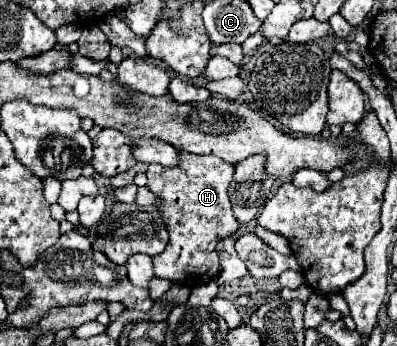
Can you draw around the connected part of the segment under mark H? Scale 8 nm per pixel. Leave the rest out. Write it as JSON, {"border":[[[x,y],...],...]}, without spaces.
{"border":[[[182,151],[180,155],[182,161],[174,169],[166,169],[164,165],[152,163],[146,171],[146,187],[162,201],[162,205],[158,205],[158,211],[170,233],[166,249],[152,261],[156,277],[194,289],[202,283],[216,279],[216,275],[220,273],[216,245],[228,235],[236,233],[240,227],[228,199],[228,185],[232,183],[234,165],[214,155],[202,157]]]}

